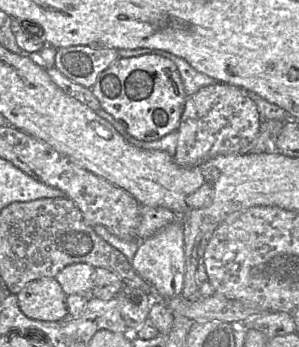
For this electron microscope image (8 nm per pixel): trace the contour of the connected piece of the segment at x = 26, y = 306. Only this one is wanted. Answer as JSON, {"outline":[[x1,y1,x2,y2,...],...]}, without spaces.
{"outline":[[55,278,34,280,16,296,19,308,31,319,58,321,68,315,67,295]]}

